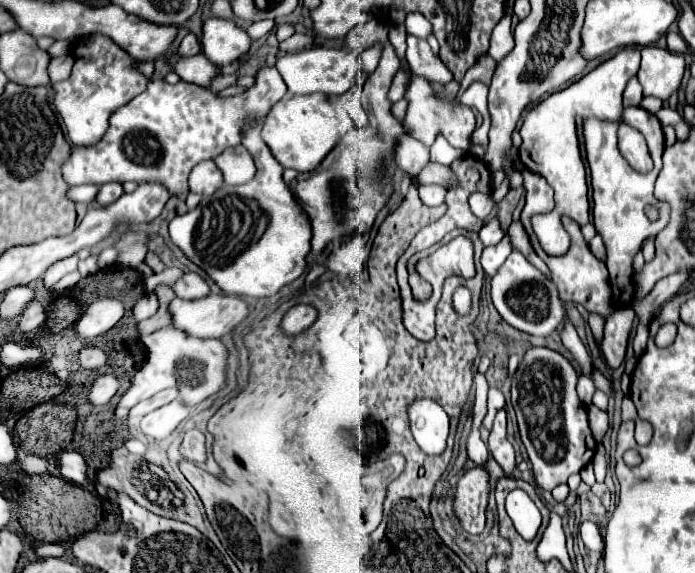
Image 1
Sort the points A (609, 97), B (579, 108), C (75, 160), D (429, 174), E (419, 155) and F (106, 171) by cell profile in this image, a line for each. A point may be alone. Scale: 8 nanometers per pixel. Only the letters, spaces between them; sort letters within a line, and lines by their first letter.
A B
C F
D
E

